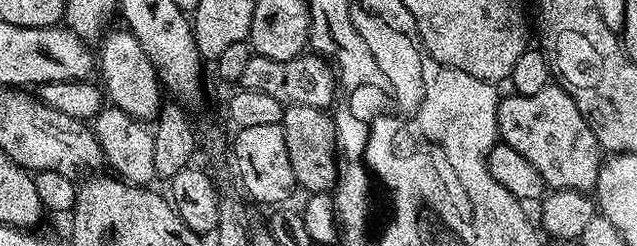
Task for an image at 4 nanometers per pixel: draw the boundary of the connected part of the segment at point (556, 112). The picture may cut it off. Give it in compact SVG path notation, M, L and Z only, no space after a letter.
M549 84L533 96L521 96L514 92L500 97L497 108L499 138L513 152L521 152L537 172L541 172L544 187L551 190L595 190L599 167L605 158L597 136L585 124L585 116L577 112L577 104L560 86Z

